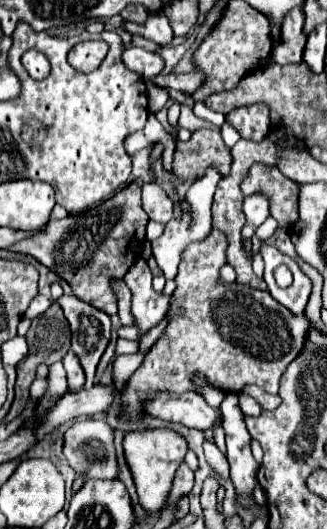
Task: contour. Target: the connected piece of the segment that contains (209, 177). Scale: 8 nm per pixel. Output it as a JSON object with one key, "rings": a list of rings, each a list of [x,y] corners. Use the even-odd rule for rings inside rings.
{"rings":[[[216,166],[206,168],[204,176],[198,178],[198,180],[190,186],[185,195],[186,204],[188,204],[190,208],[188,208],[188,210],[182,210],[182,216],[180,216],[178,220],[176,220],[176,218],[170,220],[170,222],[166,224],[164,234],[162,234],[158,240],[152,242],[152,256],[156,258],[156,262],[158,262],[160,270],[164,272],[164,278],[166,278],[166,280],[176,276],[178,264],[180,264],[180,256],[182,256],[182,252],[186,250],[186,246],[188,246],[190,242],[194,242],[194,240],[200,240],[200,232],[202,232],[202,238],[206,238],[206,236],[210,234],[210,230],[212,230],[212,212],[210,212],[210,208],[212,208],[214,190],[216,190],[216,186],[218,186],[220,180],[222,180],[222,174],[220,174],[220,170],[218,170]]]}

